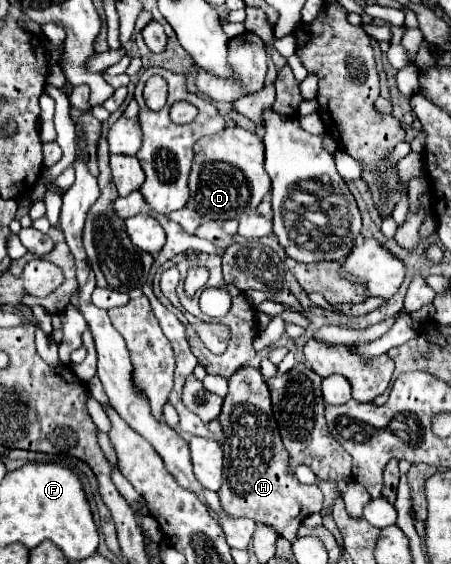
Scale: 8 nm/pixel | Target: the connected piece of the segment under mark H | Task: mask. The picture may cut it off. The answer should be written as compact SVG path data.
M242 367L228 379L228 385L230 389L218 417L224 429L224 473L222 487L218 489L222 511L232 517L248 517L270 525L278 537L294 541L302 521L322 511L324 495L316 483L304 485L290 473L290 455L278 433L270 391L260 371Z

